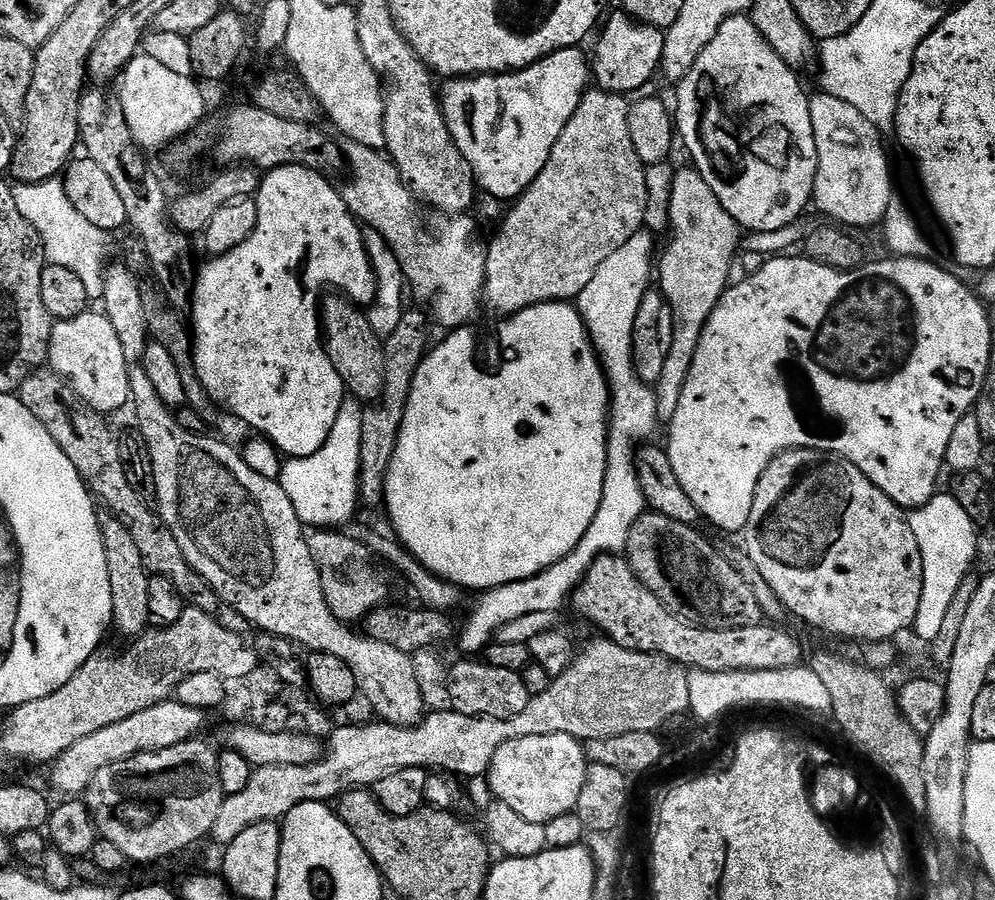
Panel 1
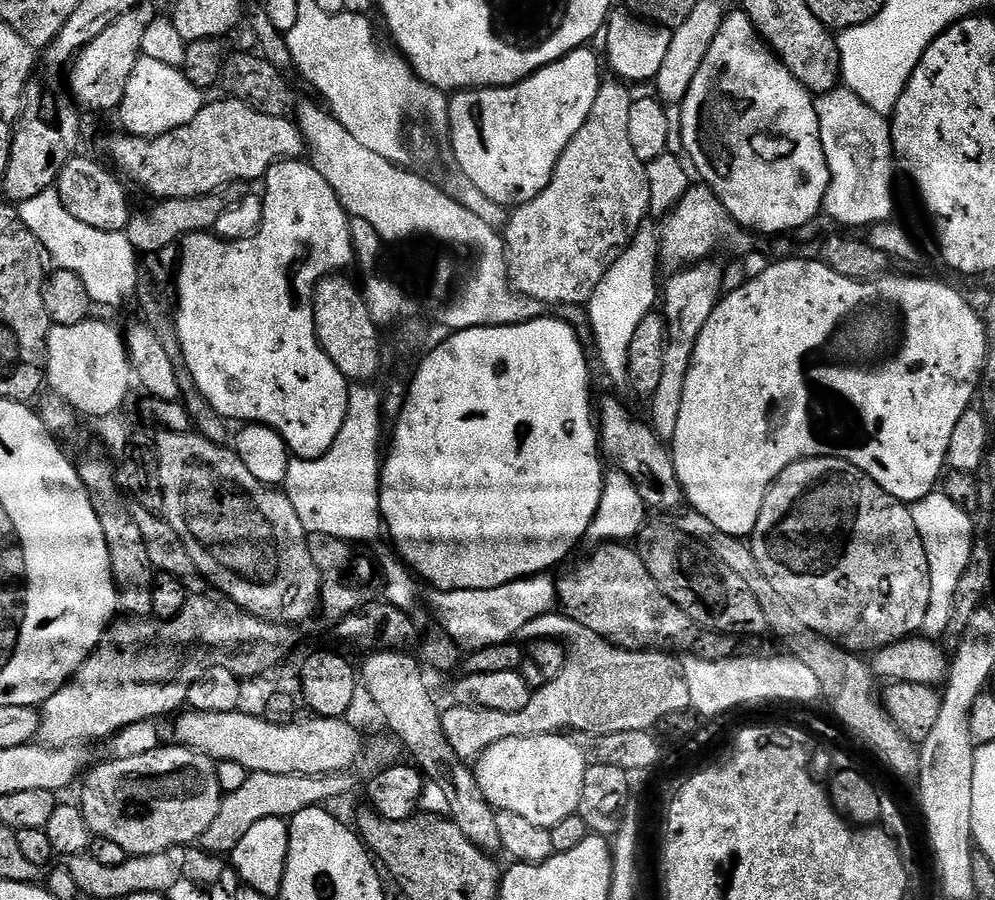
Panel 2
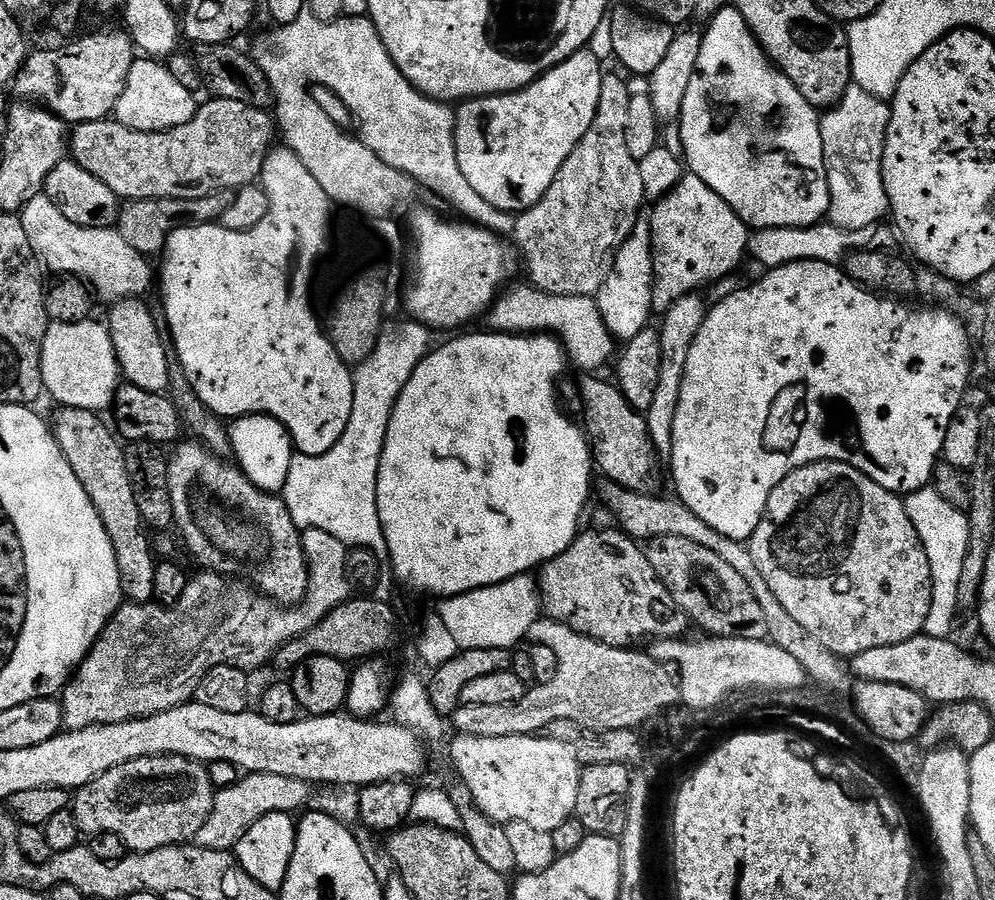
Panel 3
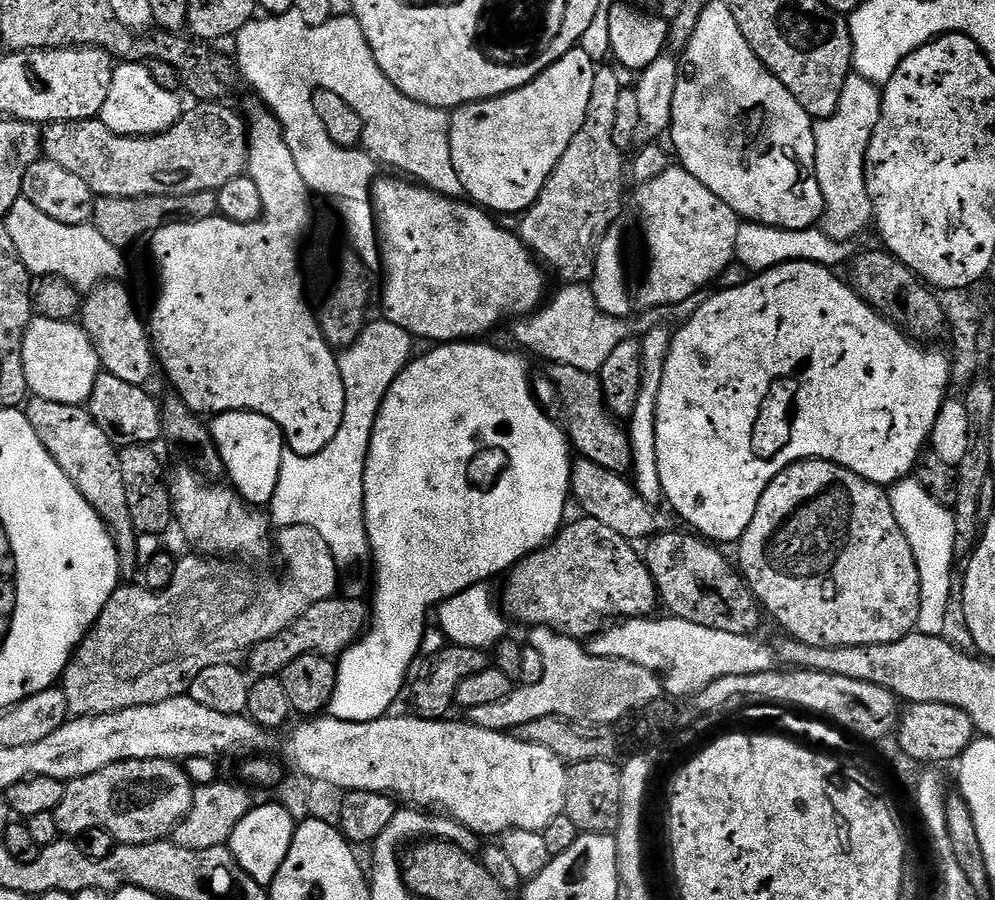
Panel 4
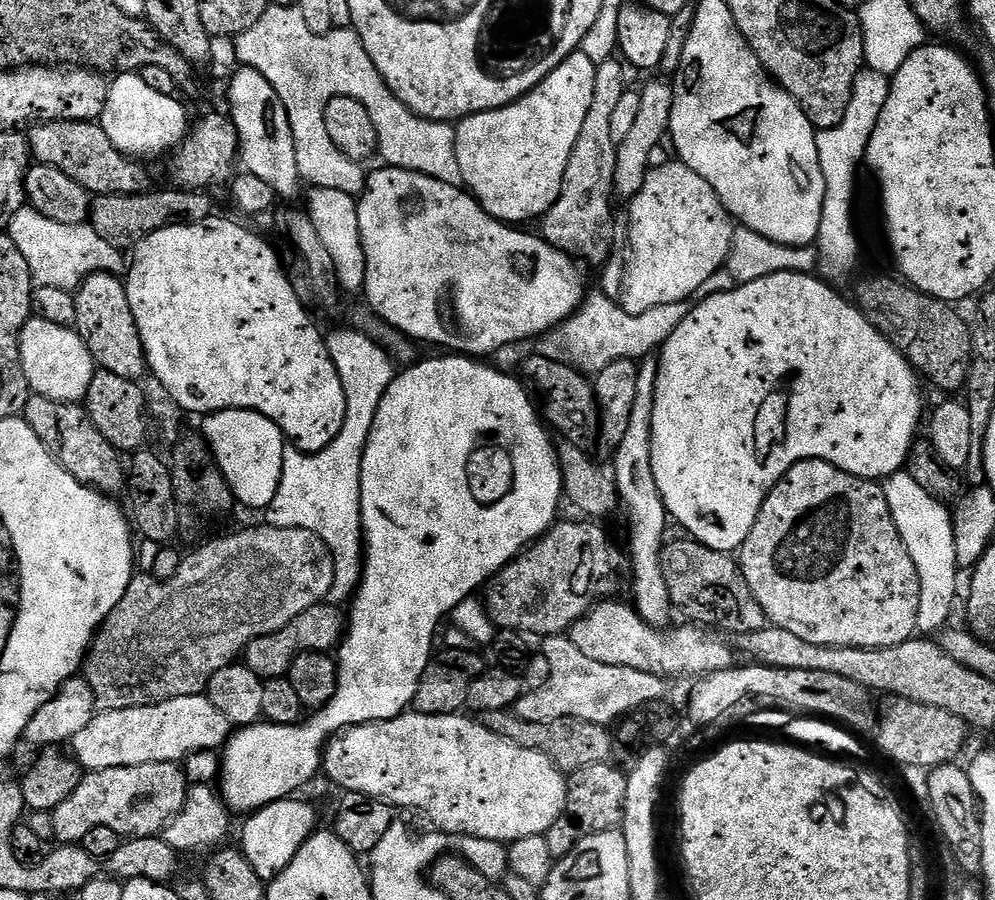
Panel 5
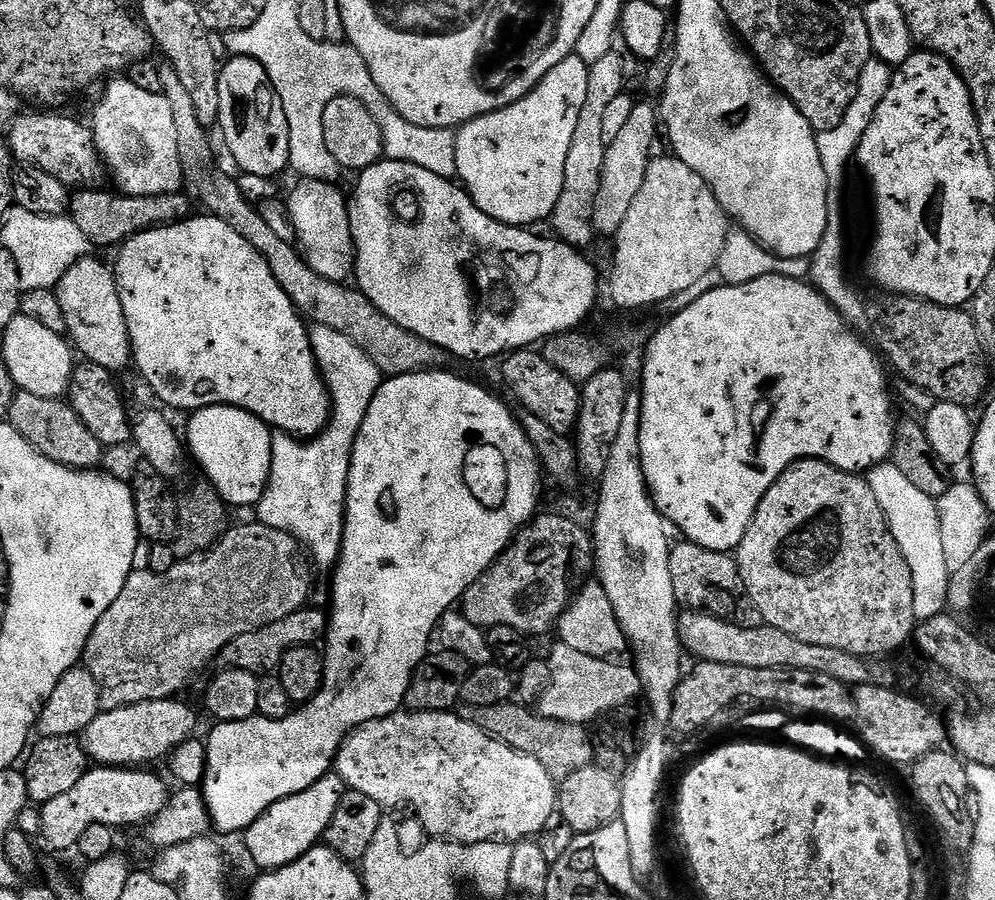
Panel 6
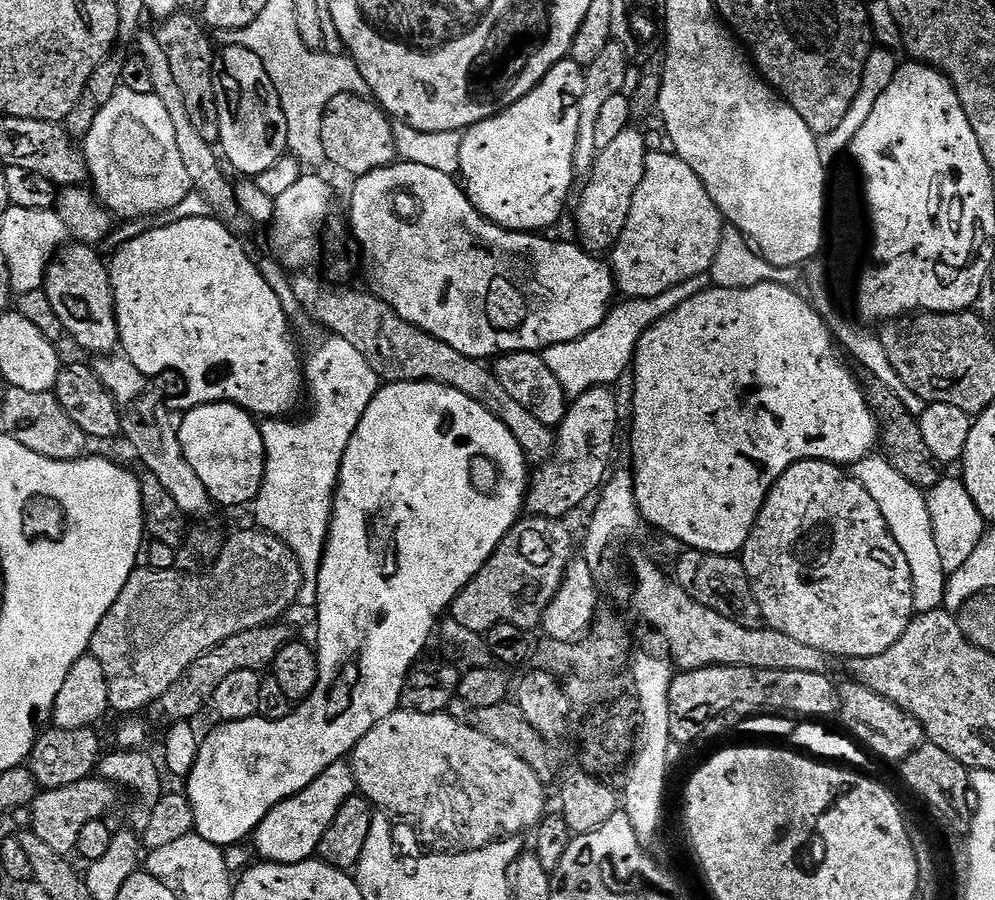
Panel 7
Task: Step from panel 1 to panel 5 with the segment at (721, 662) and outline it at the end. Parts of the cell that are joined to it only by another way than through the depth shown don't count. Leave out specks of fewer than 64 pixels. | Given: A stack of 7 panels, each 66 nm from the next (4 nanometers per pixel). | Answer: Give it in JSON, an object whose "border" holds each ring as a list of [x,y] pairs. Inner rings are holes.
{"border":[[[583,519],[580,520],[568,520],[565,524],[563,524],[563,522],[553,524],[539,540],[532,541],[532,543],[529,544],[528,547],[520,553],[520,555],[515,556],[515,558],[512,559],[512,561],[510,561],[501,572],[496,573],[496,575],[488,581],[482,592],[482,603],[485,610],[488,612],[488,616],[492,619],[492,623],[496,625],[497,629],[513,628],[516,632],[522,632],[525,634],[531,634],[531,632],[533,632],[534,635],[540,636],[539,638],[558,636],[567,633],[576,621],[581,620],[588,612],[589,608],[591,608],[593,604],[597,603],[598,597],[612,598],[617,595],[616,591],[620,588],[620,556],[622,560],[621,549],[619,552],[619,550],[612,545],[611,538],[608,537],[598,525],[596,525],[599,523],[585,522]]]}

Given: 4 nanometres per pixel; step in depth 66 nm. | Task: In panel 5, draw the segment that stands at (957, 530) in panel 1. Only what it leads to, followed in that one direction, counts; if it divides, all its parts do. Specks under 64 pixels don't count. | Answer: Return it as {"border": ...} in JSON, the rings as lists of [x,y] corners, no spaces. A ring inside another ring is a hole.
{"border":[[[906,470],[887,477],[882,487],[894,526],[898,526],[898,534],[902,534],[902,542],[906,550],[910,550],[910,558],[914,558],[914,566],[918,570],[920,601],[917,629],[924,634],[939,633],[949,623],[947,620],[952,616],[952,603],[956,600],[958,565],[952,530],[953,513],[949,509],[947,512],[944,509],[947,507],[941,501],[926,494],[926,490],[922,490],[922,486],[918,486],[918,482],[914,482]]]}

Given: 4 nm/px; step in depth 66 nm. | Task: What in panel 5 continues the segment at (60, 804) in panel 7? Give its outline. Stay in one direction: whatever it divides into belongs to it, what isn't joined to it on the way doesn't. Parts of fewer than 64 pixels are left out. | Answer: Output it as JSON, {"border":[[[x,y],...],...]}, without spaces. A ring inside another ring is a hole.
{"border":[[[154,762],[88,772],[78,790],[53,812],[54,837],[64,844],[79,845],[94,826],[110,826],[121,838],[160,836],[186,802],[189,783],[179,763]]]}

